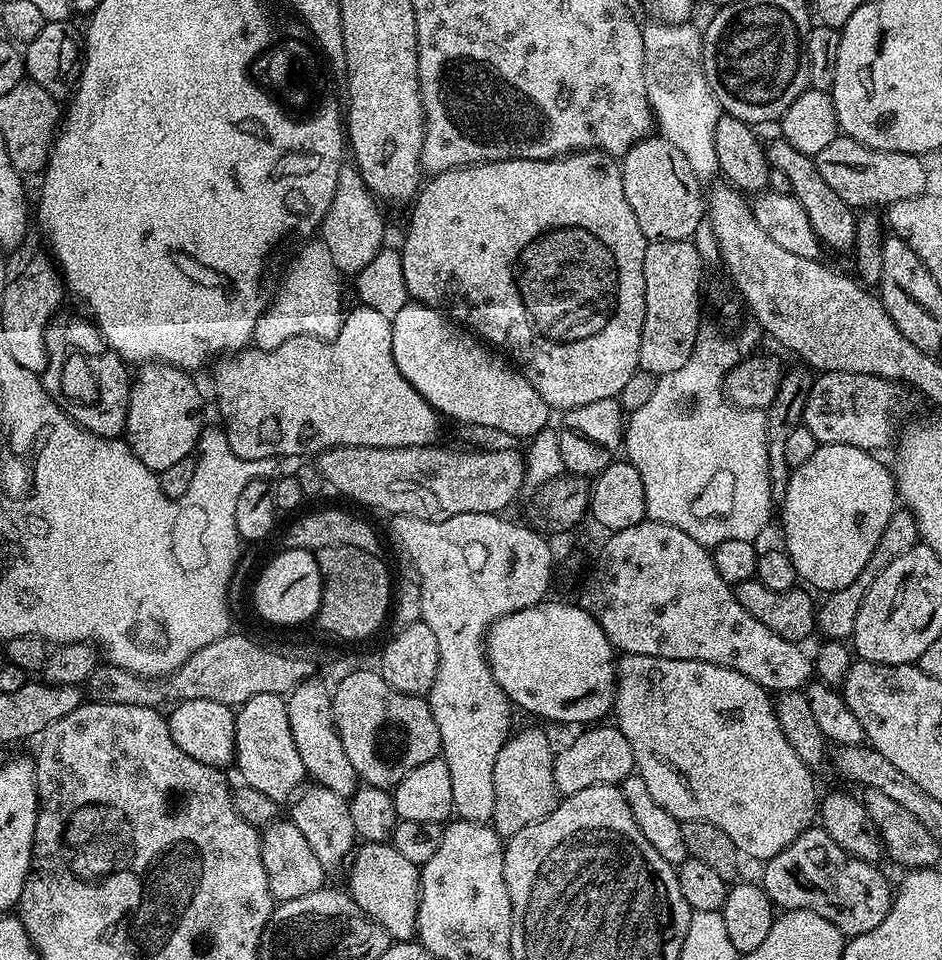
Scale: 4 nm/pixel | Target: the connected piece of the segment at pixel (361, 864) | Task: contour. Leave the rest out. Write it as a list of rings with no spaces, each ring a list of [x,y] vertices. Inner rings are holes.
[[[364,842],[355,849],[351,857],[352,869],[348,872],[346,891],[354,902],[371,918],[378,922],[396,942],[408,942],[416,936],[416,919],[420,901],[420,868],[414,862],[406,862],[402,854],[385,842]]]

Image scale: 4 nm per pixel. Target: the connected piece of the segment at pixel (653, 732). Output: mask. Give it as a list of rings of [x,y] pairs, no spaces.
[[[624,654],[616,662],[615,716],[615,727],[620,728],[622,734],[626,734],[626,738],[634,750],[635,771],[642,778],[642,782],[646,782],[646,790],[650,790],[654,802],[658,802],[658,806],[662,806],[662,810],[666,810],[677,820],[681,822],[705,820],[718,826],[718,830],[723,830],[728,835],[730,842],[734,842],[734,846],[741,854],[745,857],[753,856],[754,859],[760,860],[759,862],[767,862],[770,858],[774,858],[774,854],[786,850],[786,846],[790,846],[790,842],[794,842],[794,838],[798,838],[798,834],[813,827],[818,816],[818,795],[816,796],[816,784],[812,781],[813,769],[804,765],[802,758],[798,758],[798,754],[794,754],[794,746],[790,746],[790,742],[786,742],[786,734],[782,734],[782,730],[778,726],[776,705],[768,689],[758,686],[758,682],[746,678],[746,674],[738,674],[738,670],[730,670],[726,666],[718,666],[710,662]]]

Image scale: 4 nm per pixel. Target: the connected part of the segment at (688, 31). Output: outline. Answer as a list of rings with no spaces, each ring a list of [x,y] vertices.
[[[654,22],[656,24],[644,24],[640,29],[642,34],[642,50],[644,51],[644,73],[646,74],[646,94],[652,107],[655,127],[659,135],[669,140],[682,155],[686,162],[690,162],[690,170],[702,182],[719,173],[718,154],[714,154],[714,130],[718,126],[718,118],[722,115],[722,109],[718,98],[710,90],[710,82],[706,82],[704,73],[704,41],[699,27],[695,28],[692,22],[671,24]]]

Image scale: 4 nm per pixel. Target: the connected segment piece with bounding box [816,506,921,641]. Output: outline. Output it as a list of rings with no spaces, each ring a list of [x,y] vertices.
[[[897,507],[896,511],[890,514],[890,522],[886,522],[886,530],[882,530],[882,538],[878,538],[878,546],[874,546],[874,554],[870,554],[870,562],[866,562],[866,568],[862,570],[862,574],[858,574],[858,578],[850,582],[850,586],[842,586],[842,590],[827,593],[819,601],[816,609],[816,627],[819,635],[822,634],[821,637],[824,640],[847,641],[854,630],[858,610],[864,601],[864,593],[872,585],[874,578],[879,572],[886,570],[886,566],[890,566],[890,562],[894,562],[898,554],[906,554],[906,550],[910,550],[918,543],[921,543],[918,522],[907,508]]]

